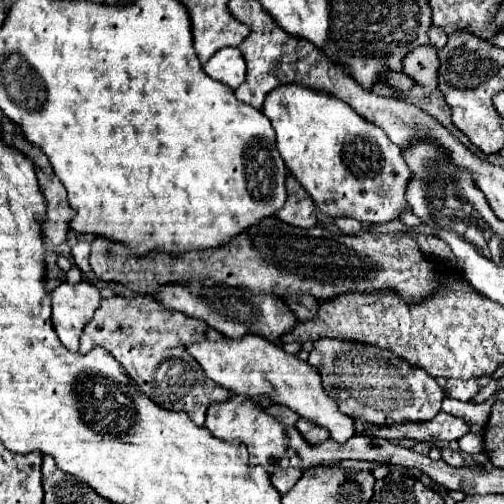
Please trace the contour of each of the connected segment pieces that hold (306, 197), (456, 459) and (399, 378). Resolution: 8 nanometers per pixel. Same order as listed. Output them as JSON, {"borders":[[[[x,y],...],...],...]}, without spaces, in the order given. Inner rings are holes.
{"borders":[[[[292,174],[286,176],[286,204],[282,210],[276,212],[276,218],[298,228],[312,228],[316,226],[316,206],[310,200],[310,194],[294,180]]],[[[448,446],[442,448],[442,460],[444,460],[446,464],[450,464],[450,466],[458,466],[458,468],[464,466],[464,458],[460,456],[460,452],[454,452],[454,450],[450,450]]],[[[332,340],[332,350],[324,360],[318,358],[318,354],[310,356],[310,364],[316,362],[328,396],[338,404],[342,414],[350,414],[354,420],[382,426],[396,422],[424,422],[440,412],[444,392],[436,380],[430,378],[428,372],[422,372],[422,368],[410,368],[406,360],[386,352],[386,348]]]]}

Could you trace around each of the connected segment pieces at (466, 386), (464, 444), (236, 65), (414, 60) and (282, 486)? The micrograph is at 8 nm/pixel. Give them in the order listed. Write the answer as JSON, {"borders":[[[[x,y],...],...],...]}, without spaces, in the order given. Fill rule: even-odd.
{"borders":[[[[448,380],[444,390],[446,390],[448,398],[470,400],[480,392],[480,384],[478,384],[478,380]]],[[[468,432],[466,436],[462,436],[458,440],[458,446],[462,452],[468,452],[468,454],[480,454],[484,450],[484,438],[482,434],[472,434]]],[[[222,48],[204,64],[204,70],[214,80],[230,88],[238,88],[246,74],[246,62],[238,48]]],[[[432,44],[414,48],[414,52],[410,52],[410,56],[406,56],[404,60],[404,72],[420,86],[424,86],[426,94],[432,94],[438,88],[438,78],[436,78],[438,68],[440,68],[438,50]]],[[[290,468],[290,470],[282,470],[282,472],[274,472],[272,476],[272,484],[280,494],[286,494],[302,476],[302,470]]]]}

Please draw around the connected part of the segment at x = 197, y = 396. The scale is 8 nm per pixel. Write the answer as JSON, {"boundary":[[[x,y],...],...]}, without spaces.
{"boundary":[[[114,296],[102,300],[98,312],[94,312],[90,324],[86,324],[80,338],[80,352],[86,354],[94,346],[106,348],[150,400],[166,410],[184,410],[196,426],[204,426],[206,408],[212,402],[230,396],[226,388],[206,378],[200,364],[186,352],[188,342],[204,338],[204,326],[202,320],[188,318],[176,310],[166,310],[148,296]]]}

